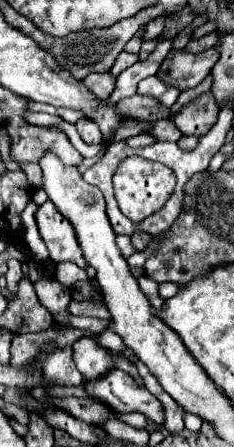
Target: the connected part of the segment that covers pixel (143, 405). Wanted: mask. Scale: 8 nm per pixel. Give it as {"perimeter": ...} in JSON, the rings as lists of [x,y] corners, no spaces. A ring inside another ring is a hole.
{"perimeter":[[[112,369],[102,377],[86,381],[84,389],[90,397],[100,399],[118,413],[140,411],[146,413],[146,417],[158,425],[162,425],[164,421],[160,401],[148,389],[140,389],[134,377],[130,377],[126,371]]]}

